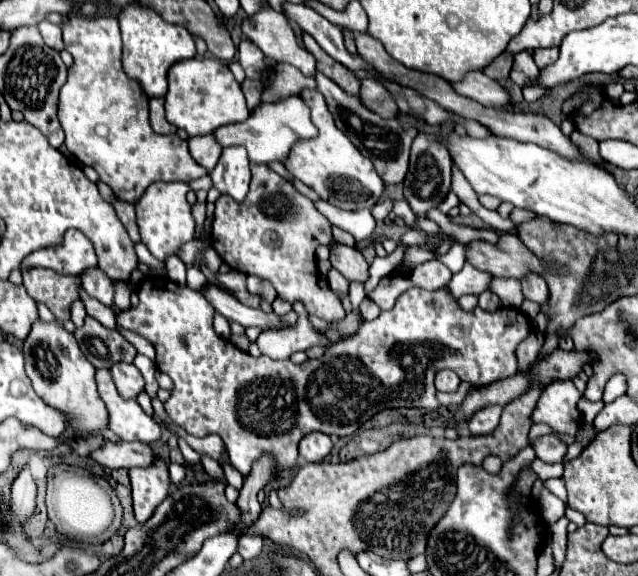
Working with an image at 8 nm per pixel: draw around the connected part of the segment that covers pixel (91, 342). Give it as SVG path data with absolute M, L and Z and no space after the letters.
M92 317L84 319L84 325L74 331L74 337L96 369L108 369L118 361L132 363L138 353L118 331L100 325L100 321Z

